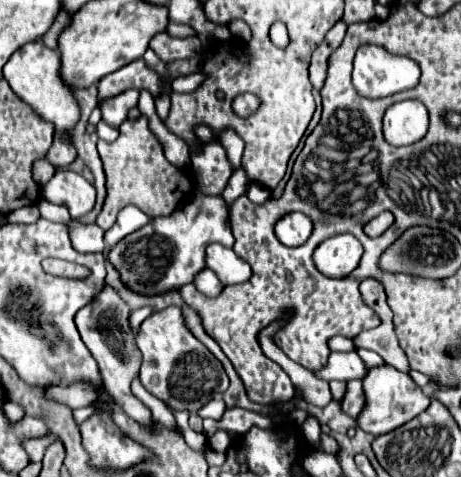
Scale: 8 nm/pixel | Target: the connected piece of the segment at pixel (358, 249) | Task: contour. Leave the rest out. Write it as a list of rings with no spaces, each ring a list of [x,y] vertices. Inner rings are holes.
[[[342,234],[324,240],[316,248],[314,264],[322,274],[328,274],[330,278],[340,278],[350,274],[358,266],[362,252],[364,248],[356,238],[352,238],[350,234]]]

